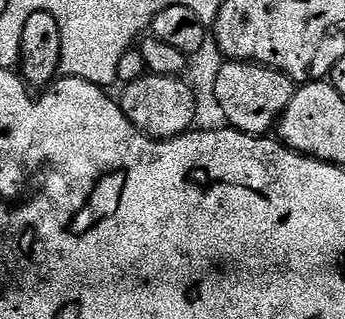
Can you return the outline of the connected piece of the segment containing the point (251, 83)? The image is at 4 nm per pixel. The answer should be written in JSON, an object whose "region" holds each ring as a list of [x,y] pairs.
{"region":[[[226,61],[216,76],[216,97],[224,109],[227,124],[235,131],[259,137],[275,130],[284,109],[288,109],[288,101],[292,101],[295,90],[294,80],[289,79],[283,71],[259,63]]]}

